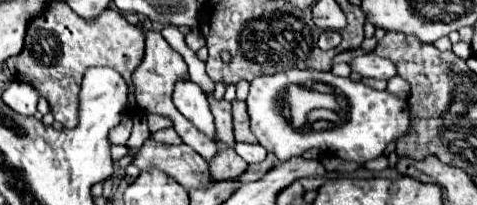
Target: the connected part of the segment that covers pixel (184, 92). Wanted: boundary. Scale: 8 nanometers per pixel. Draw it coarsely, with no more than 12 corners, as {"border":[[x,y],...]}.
{"border":[[191,79],[175,83],[175,107],[207,137],[215,137],[207,95]]}

